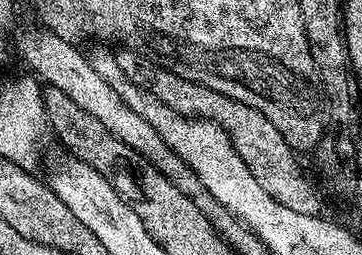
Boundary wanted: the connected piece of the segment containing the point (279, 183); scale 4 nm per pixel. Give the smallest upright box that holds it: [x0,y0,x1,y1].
[115,48,321,215]

